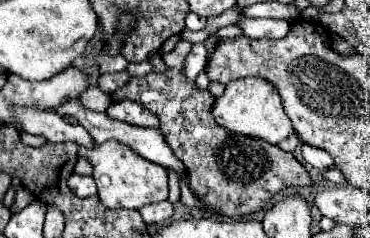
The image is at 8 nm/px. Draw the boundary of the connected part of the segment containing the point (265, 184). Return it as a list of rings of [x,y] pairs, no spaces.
[[[179,41],[177,47],[165,55],[165,63],[169,67],[167,73],[147,73],[143,77],[131,77],[123,87],[113,91],[111,97],[113,101],[137,101],[159,117],[161,133],[167,145],[187,169],[193,195],[207,209],[213,209],[219,215],[245,217],[249,213],[261,211],[265,207],[265,201],[269,201],[281,189],[291,185],[309,185],[309,173],[291,153],[285,153],[277,145],[271,145],[263,139],[233,135],[213,121],[211,93],[199,91],[193,81],[187,81],[181,75],[181,67],[189,51],[191,43]]]

